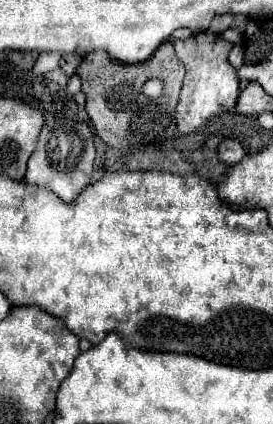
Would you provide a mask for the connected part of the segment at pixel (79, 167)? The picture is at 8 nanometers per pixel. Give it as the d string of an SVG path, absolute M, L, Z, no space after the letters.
M63 121L57 125L45 125L35 153L29 157L25 183L35 187L45 187L61 197L65 203L75 201L75 197L91 183L95 161L93 127L83 121Z

